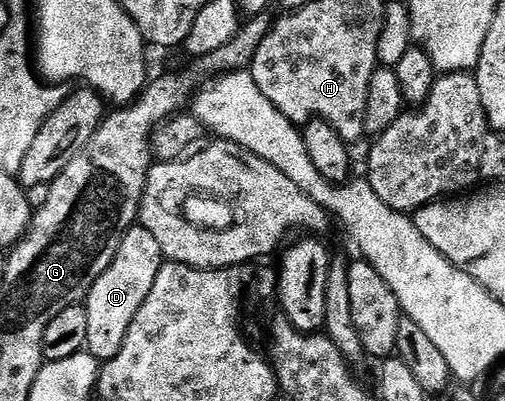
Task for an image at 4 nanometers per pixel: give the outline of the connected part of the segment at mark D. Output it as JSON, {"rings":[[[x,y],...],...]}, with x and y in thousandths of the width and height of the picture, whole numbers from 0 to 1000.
{"rings":[[[273,556],[240,596],[240,616],[232,616],[232,636],[224,636],[224,656],[184,706],[172,731],[168,786],[174,810],[174,848],[170,878],[182,880],[194,900],[208,903],[224,895],[248,865],[248,840],[255,835],[255,815],[279,776],[279,756],[295,746],[295,726],[303,726],[303,706],[311,698],[311,676],[327,656],[319,613],[311,594],[287,564]]]}

